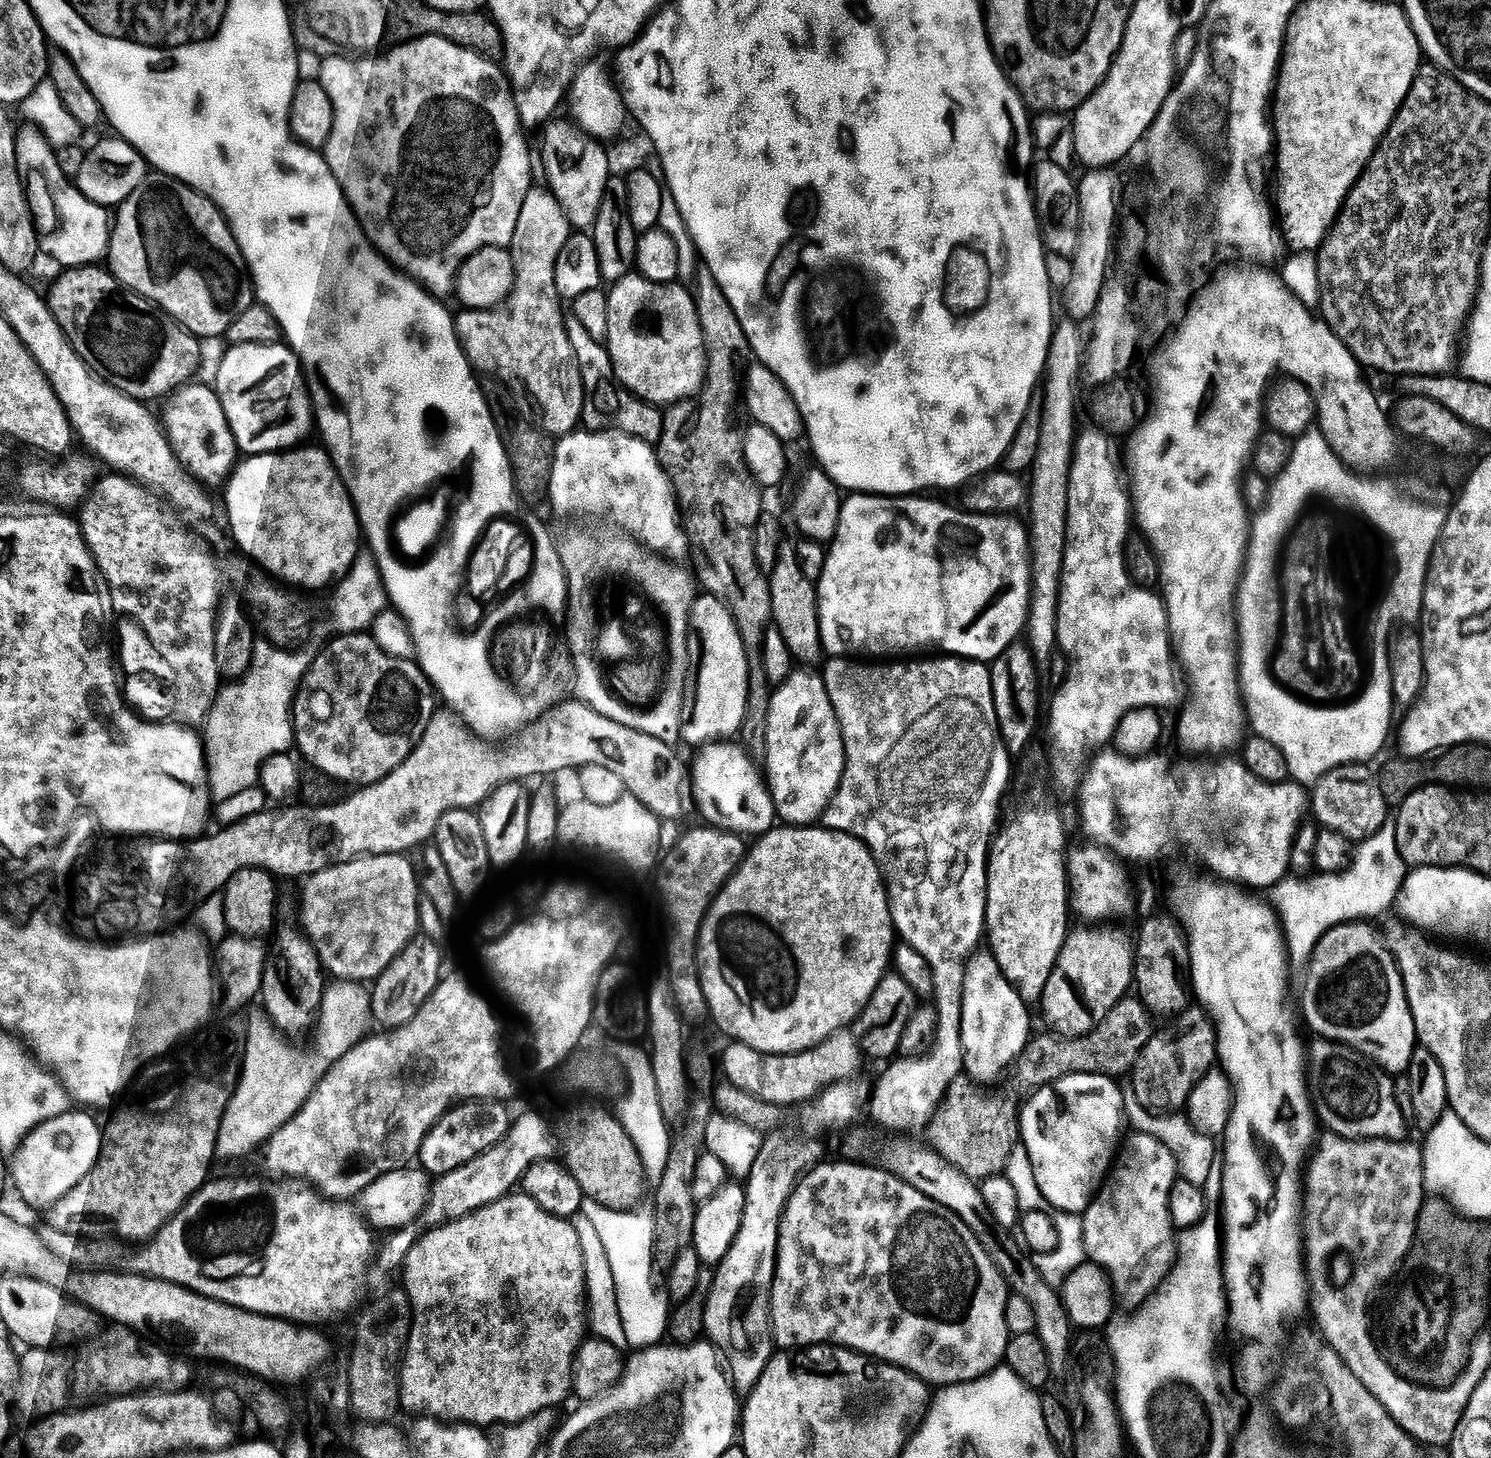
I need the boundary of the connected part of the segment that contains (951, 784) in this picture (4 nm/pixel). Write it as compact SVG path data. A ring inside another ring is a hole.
M947 654L937 655L937 660L916 660L920 658L912 658L909 664L900 664L904 662L892 662L896 664L859 664L861 661L856 658L832 658L827 662L828 665L822 669L822 675L824 677L824 685L828 691L828 697L830 702L834 706L834 714L838 718L840 723L840 729L842 730L842 742L844 743L844 761L845 770L842 774L841 784L837 788L837 792L834 794L834 798L830 802L830 806L824 811L822 817L823 827L830 828L834 832L845 832L850 834L854 838L858 838L865 844L865 846L872 852L872 857L880 863L880 871L884 874L884 887L889 890L895 890L894 899L891 901L892 905L892 920L900 920L900 904L908 904L908 876L896 876L896 872L900 872L900 868L904 868L904 872L908 872L908 868L912 868L912 840L916 840L916 816L960 816L960 812L964 812L965 805L969 804L974 799L976 793L976 784L980 785L980 780L984 781L984 768L989 768L988 763L994 760L996 756L996 742L998 743L998 737L1000 736L1000 728L998 722L998 716L995 713L994 708L994 694L991 693L991 670L987 663L978 660L966 660L959 656L949 656Z

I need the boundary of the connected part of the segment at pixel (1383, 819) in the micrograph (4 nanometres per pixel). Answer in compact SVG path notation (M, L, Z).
M1363 763L1342 765L1330 769L1310 792L1310 812L1321 829L1338 832L1349 842L1368 840L1386 827L1390 820L1390 806L1382 798L1377 777Z

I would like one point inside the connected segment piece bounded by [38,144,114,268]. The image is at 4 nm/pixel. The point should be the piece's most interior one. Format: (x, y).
(90, 225)

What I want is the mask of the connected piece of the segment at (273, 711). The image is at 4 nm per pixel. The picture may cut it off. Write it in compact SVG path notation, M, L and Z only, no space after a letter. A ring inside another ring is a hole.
M272 652L269 656L259 657L258 663L249 668L245 676L229 683L229 688L221 687L215 697L215 704L206 716L208 736L206 735L206 759L208 762L208 783L217 801L228 800L247 788L257 787L261 779L261 765L272 756L289 751L294 744L294 728L290 723L290 692L288 680L295 681L307 673L309 657L300 652Z

